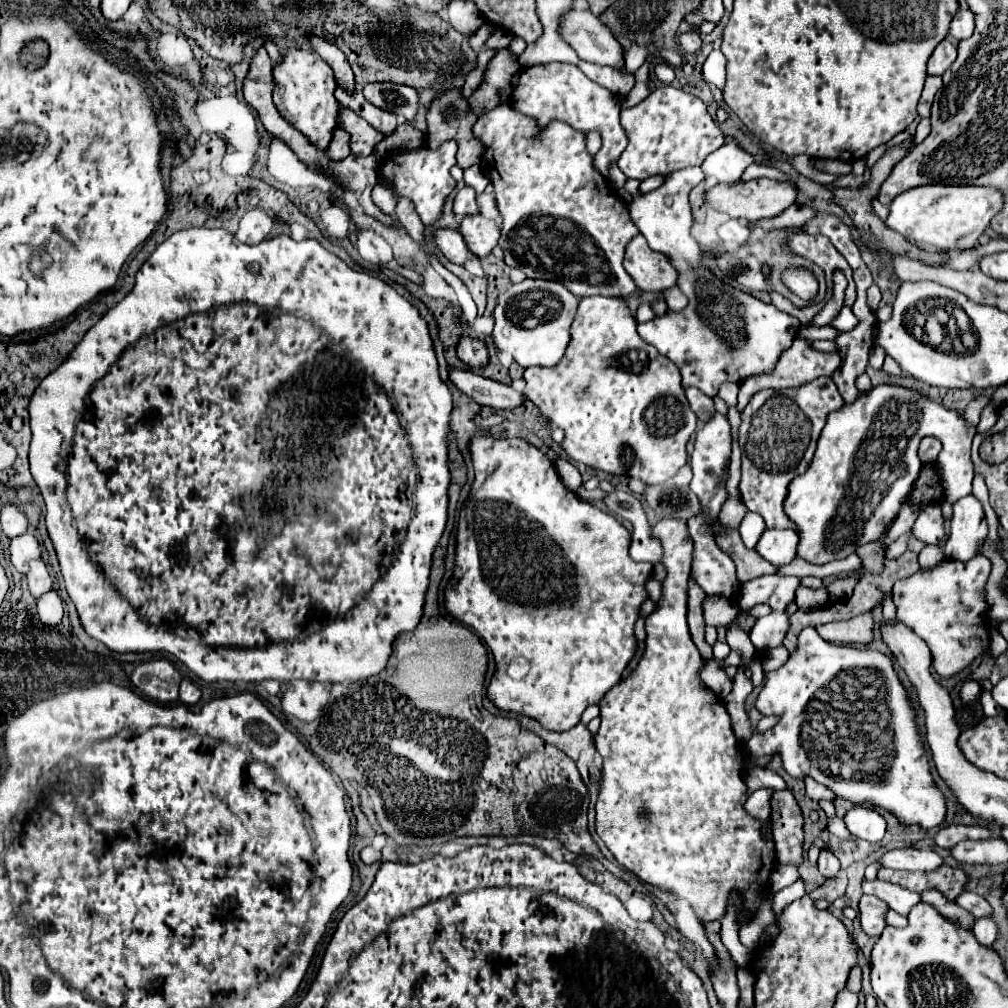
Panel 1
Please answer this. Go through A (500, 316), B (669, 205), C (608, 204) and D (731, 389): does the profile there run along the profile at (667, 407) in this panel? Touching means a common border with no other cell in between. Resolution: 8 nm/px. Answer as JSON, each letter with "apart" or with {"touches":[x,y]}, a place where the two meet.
{"A":{"touches":[566,347]},"B":{"touches":[661,353]},"C":{"touches":[603,295]},"D":"apart"}

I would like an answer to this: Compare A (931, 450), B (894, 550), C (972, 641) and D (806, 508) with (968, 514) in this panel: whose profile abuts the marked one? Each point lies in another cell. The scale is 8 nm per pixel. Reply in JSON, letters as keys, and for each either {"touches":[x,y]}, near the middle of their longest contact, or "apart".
{"A":"apart","B":"apart","C":{"touches":[962,560]},"D":{"touches":[961,497]}}

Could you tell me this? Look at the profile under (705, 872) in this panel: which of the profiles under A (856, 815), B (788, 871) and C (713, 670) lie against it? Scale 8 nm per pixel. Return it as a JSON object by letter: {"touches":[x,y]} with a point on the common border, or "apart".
{"A":"apart","B":{"touches":[769,877]},"C":{"touches":[706,684]}}

